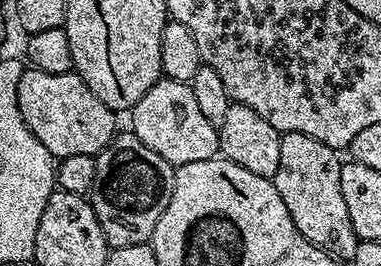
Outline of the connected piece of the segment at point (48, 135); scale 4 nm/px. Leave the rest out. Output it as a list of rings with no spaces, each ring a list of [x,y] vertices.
[[[34,68],[24,69],[21,84],[17,84],[17,108],[21,108],[21,116],[33,136],[37,136],[37,140],[41,140],[57,160],[99,154],[117,133],[116,111],[97,100],[85,80],[74,72],[54,74]]]

